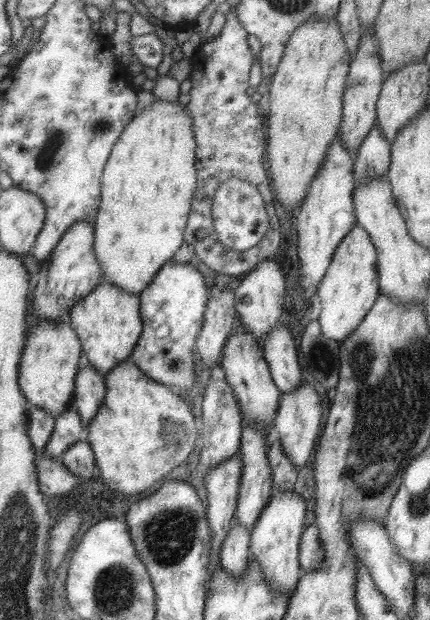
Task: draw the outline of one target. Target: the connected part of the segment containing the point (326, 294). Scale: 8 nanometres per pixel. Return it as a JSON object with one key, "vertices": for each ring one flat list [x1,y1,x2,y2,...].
{"vertices":[[357,224,336,247,330,266,317,288,315,314,321,332,328,340,342,344,366,318,381,292,378,267,376,247,368,231]]}

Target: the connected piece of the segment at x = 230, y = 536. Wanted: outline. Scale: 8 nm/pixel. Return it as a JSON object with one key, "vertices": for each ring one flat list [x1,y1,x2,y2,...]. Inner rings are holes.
{"vertices":[[234,518,234,523,224,537,219,552,219,564,230,573,231,577,241,577,251,561,250,535,249,528,236,522]]}

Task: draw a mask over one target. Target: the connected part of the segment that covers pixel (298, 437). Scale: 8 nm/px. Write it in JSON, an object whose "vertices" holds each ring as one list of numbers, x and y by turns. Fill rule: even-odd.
{"vertices":[[302,382,290,394,282,394,273,423,276,436,284,445,284,454,288,454,288,458,292,460,292,466,300,470,309,462,310,454,314,452,318,436,320,436,318,428,322,424,322,398,311,384]]}

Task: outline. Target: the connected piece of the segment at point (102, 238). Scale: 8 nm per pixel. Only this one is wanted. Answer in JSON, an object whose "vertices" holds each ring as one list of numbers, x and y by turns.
{"vertices":[[155,96,153,102,148,106,139,110,132,118,132,122,124,128,124,132,118,137,118,142,114,144,112,154,108,157,106,166,103,170,103,177,101,178,101,203,98,214,94,222,95,234,95,253,98,262,103,270,103,278,106,282,112,282,118,285,121,289,126,289,129,293,134,293,139,296,146,288,162,265,173,258,175,252,185,243,184,231,187,227,188,217,191,211,192,199,197,189,197,170,196,170,196,149,197,142,195,139,194,129,192,126,192,118,186,107,181,104,178,99,176,101,164,101]]}

